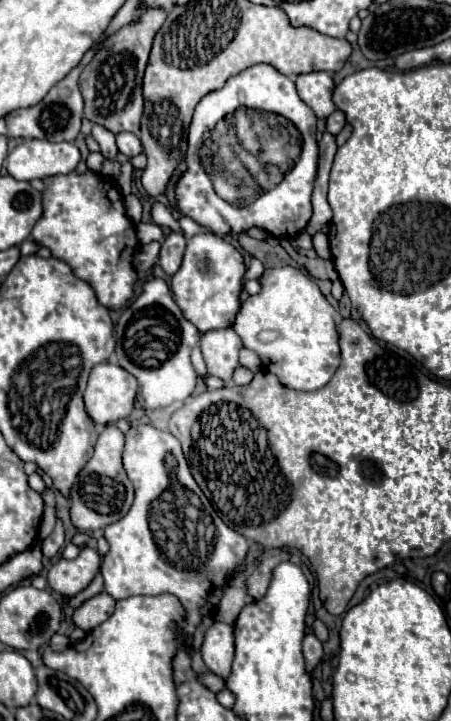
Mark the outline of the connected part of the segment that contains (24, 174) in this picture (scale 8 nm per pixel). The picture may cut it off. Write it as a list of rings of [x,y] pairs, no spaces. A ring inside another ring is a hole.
[[[28,139],[10,151],[6,169],[14,179],[32,181],[72,173],[78,163],[80,151],[74,143],[48,143]]]

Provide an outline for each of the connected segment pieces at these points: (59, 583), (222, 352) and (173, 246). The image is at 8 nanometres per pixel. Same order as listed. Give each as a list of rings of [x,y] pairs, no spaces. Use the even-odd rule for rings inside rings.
[[[82,547],[76,559],[60,559],[48,571],[48,585],[54,589],[54,593],[62,597],[72,597],[86,589],[88,583],[92,583],[94,575],[100,571],[100,563],[102,559],[94,549]]]
[[[216,329],[208,331],[200,337],[200,349],[208,367],[208,373],[220,377],[224,383],[230,383],[232,373],[236,371],[238,353],[242,349],[242,341],[234,329]]]
[[[170,231],[166,239],[160,243],[160,265],[168,275],[174,275],[180,269],[182,255],[184,255],[184,235]]]

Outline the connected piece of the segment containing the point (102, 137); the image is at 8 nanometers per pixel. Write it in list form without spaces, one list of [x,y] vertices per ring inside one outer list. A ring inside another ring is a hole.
[[[94,125],[94,127],[92,127],[92,137],[98,141],[104,159],[108,159],[108,161],[116,161],[118,147],[116,147],[116,139],[114,139],[114,135],[112,135],[110,131],[106,131],[104,127]]]

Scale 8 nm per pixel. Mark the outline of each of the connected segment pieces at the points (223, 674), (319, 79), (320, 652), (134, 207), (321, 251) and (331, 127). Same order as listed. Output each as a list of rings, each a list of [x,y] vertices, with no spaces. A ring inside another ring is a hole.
[[[214,621],[204,635],[202,659],[206,667],[220,675],[220,679],[228,679],[232,659],[234,659],[234,625]]]
[[[314,71],[296,77],[296,89],[302,101],[314,111],[316,117],[326,119],[336,107],[332,103],[334,81],[326,71]]]
[[[308,633],[305,635],[302,643],[303,655],[306,663],[306,671],[312,673],[313,669],[322,661],[324,656],[323,644],[314,635]]]
[[[126,195],[124,197],[124,207],[126,207],[126,215],[128,219],[132,219],[134,225],[140,223],[140,217],[142,217],[142,203],[136,195]]]
[[[316,233],[312,239],[314,239],[314,249],[316,249],[316,253],[318,253],[322,259],[332,259],[328,237],[326,237],[324,233]]]
[[[334,111],[328,119],[326,119],[326,131],[332,133],[332,135],[338,135],[346,125],[346,119],[344,119],[344,113],[342,111]]]

